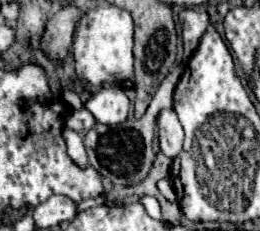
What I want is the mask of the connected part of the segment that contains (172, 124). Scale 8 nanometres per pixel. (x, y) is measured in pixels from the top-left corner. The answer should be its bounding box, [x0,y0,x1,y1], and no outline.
[157,109,183,157]

